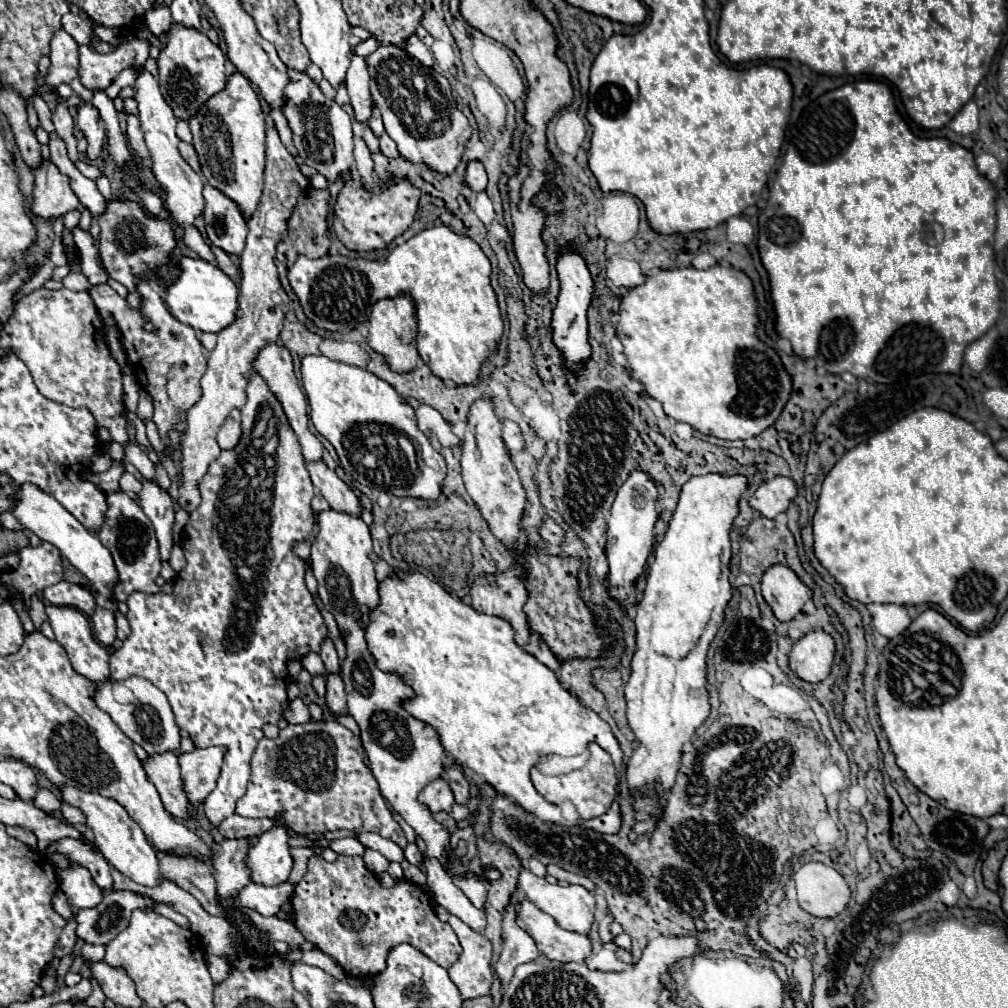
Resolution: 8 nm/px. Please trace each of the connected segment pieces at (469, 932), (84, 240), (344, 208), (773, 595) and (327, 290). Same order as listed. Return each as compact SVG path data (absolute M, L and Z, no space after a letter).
M450 916L448 924L456 932L462 946L462 954L458 962L454 962L448 968L450 980L460 990L462 1000L486 996L492 984L492 968L490 968L492 944L456 916Z
M80 228L74 230L74 244L78 250L78 264L84 276L88 276L90 284L102 284L106 282L108 274L98 264L98 248L94 244L94 238L90 232L84 232Z
M388 176L386 186L366 188L364 184L356 184L352 178L344 180L344 186L334 204L332 226L338 240L356 252L368 250L384 250L396 236L404 234L414 222L416 210L420 202L420 188L416 188L404 176Z
M780 564L764 572L760 588L764 600L780 622L792 620L812 598L810 588L806 588L790 568Z
M442 224L418 232L412 240L390 250L386 258L368 260L368 258L346 258L346 256L328 254L328 256L310 260L306 256L298 256L294 266L288 270L288 280L308 320L320 330L338 332L338 334L352 332L354 328L358 328L360 322L364 322L364 306L366 306L366 320L368 320L378 300L396 298L398 294L410 294L416 306L418 354L424 360L424 364L432 370L434 376L442 380L452 380L454 384L472 384L478 378L484 358L494 352L504 332L498 302L490 286L488 258L484 256L484 252L474 240L454 234L450 228Z

